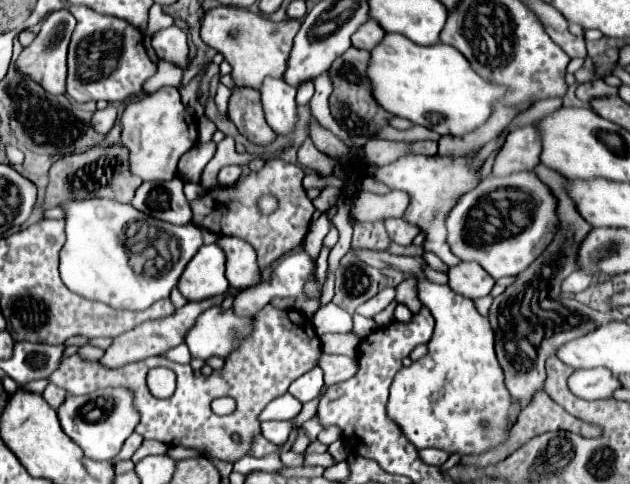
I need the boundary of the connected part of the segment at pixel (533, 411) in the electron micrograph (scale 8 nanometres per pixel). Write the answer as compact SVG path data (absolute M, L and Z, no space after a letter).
M540 391L540 393L536 393L536 399L532 399L532 403L530 403L526 409L520 411L518 421L516 421L514 427L512 427L512 437L510 437L504 445L500 445L500 447L496 447L496 449L484 453L484 455L478 455L478 457L462 457L462 459L460 459L460 465L474 465L474 467L494 465L494 463L506 459L512 451L520 449L520 447L522 447L526 441L530 441L532 437L536 437L536 435L540 435L540 433L546 433L546 431L570 431L570 433L580 433L580 435L584 435L584 437L596 437L596 435L600 435L600 429L598 429L596 425L584 423L584 421L568 415L558 403L554 403L544 391Z

